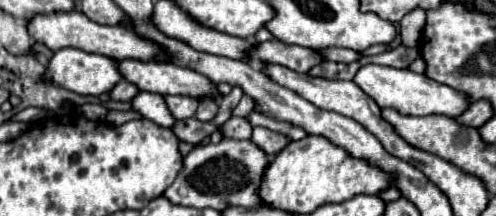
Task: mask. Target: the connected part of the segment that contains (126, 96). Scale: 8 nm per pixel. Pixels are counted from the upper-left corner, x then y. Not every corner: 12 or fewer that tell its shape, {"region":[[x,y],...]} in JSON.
{"region":[[127,80],[115,84],[111,100],[129,102],[139,88]]}

